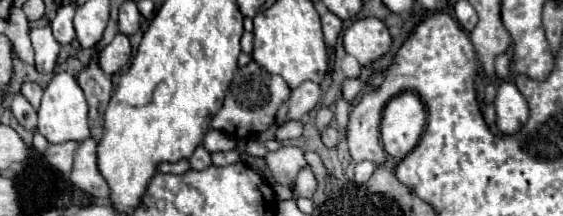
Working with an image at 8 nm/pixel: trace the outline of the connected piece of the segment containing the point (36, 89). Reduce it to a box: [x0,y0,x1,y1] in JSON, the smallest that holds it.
[22,82,42,108]

